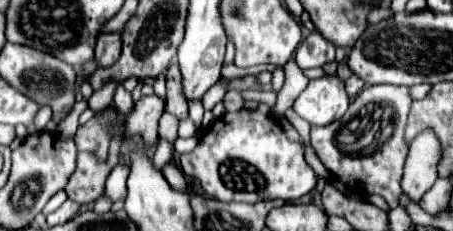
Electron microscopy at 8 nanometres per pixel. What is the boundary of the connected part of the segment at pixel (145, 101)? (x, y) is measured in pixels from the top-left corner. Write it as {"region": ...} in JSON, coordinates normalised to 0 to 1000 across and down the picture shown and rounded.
{"region":[[[347,407],[333,416],[311,416],[311,433],[298,450],[294,494],[280,511],[272,571],[280,589],[316,589],[320,632],[338,632],[351,589],[347,589],[347,528],[360,494],[360,424]]]}

